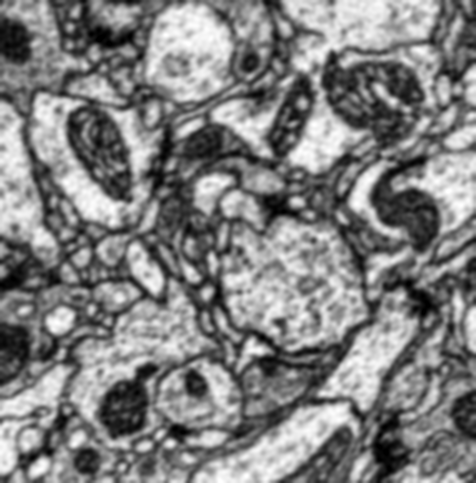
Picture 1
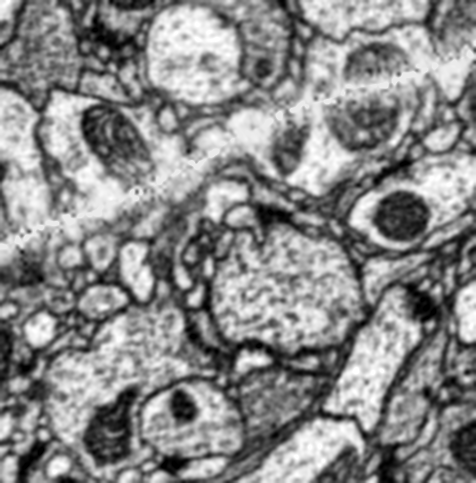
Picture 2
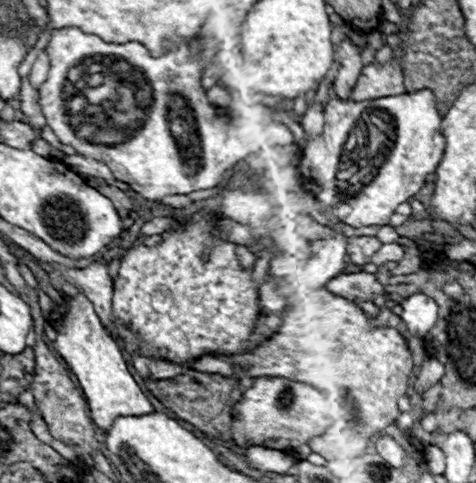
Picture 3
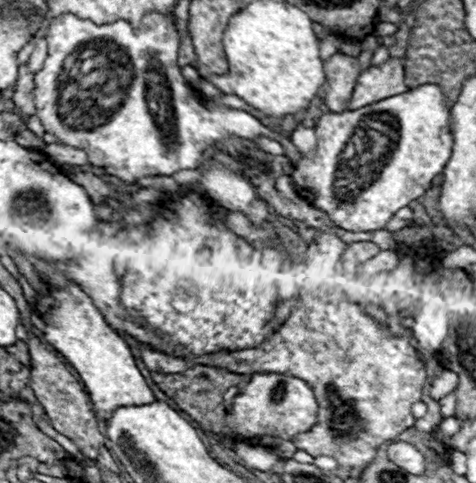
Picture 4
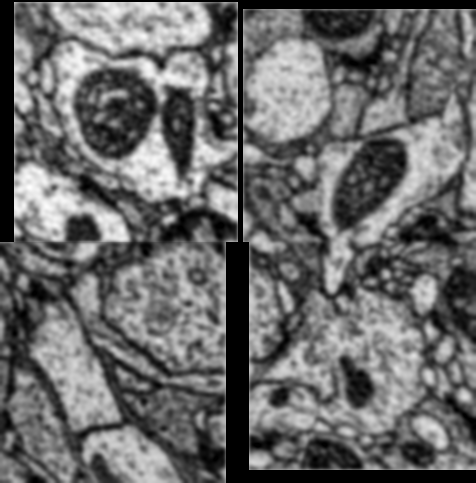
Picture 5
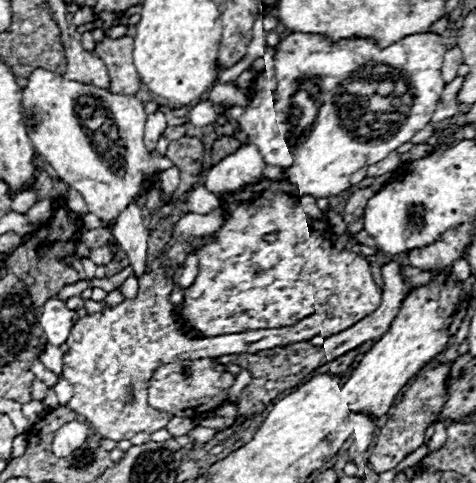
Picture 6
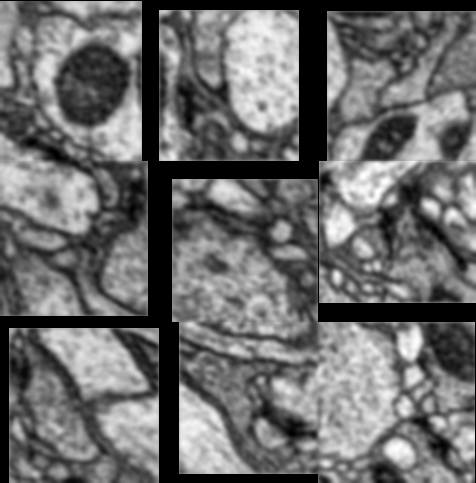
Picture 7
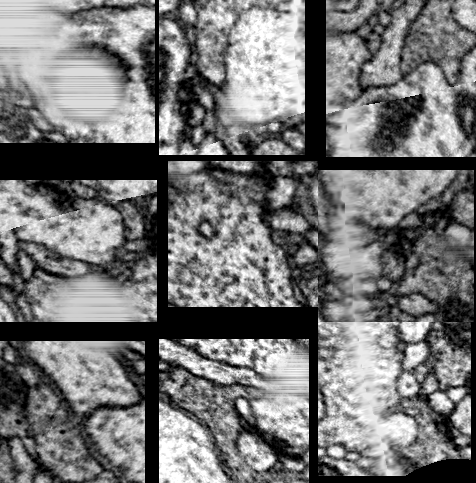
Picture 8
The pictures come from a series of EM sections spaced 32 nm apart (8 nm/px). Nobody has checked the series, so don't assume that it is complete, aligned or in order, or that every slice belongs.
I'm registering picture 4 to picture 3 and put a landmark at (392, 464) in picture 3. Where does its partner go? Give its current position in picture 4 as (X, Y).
(408, 470)

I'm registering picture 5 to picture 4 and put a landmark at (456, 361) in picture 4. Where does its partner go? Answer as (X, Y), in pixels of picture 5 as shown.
(451, 321)

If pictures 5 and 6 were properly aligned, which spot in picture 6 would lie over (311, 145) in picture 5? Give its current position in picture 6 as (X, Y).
(150, 101)

